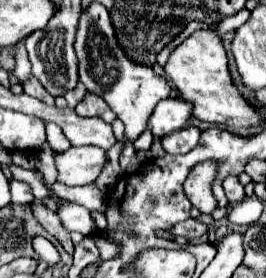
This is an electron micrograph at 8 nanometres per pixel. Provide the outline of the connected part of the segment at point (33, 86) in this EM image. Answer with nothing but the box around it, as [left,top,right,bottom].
[22,76,54,104]

